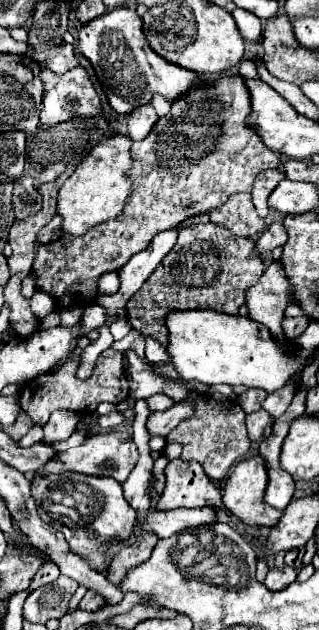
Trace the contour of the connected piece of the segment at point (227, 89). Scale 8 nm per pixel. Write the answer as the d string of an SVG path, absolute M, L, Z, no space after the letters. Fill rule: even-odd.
M241 74L221 76L217 80L211 80L209 88L193 88L193 92L185 92L181 100L173 100L169 114L159 118L149 136L141 142L133 142L131 146L133 172L129 172L129 176L133 180L133 192L123 212L113 220L91 228L89 232L85 232L85 236L65 236L65 240L57 238L39 246L33 262L37 286L55 296L57 310L85 308L93 304L97 298L95 294L99 276L105 272L121 270L133 254L149 246L157 232L177 228L187 218L219 208L235 192L251 192L253 180L261 170L279 168L281 154L271 152L271 148L265 148L265 144L261 144L257 128L249 128L249 112L249 88L245 88L245 78Z

